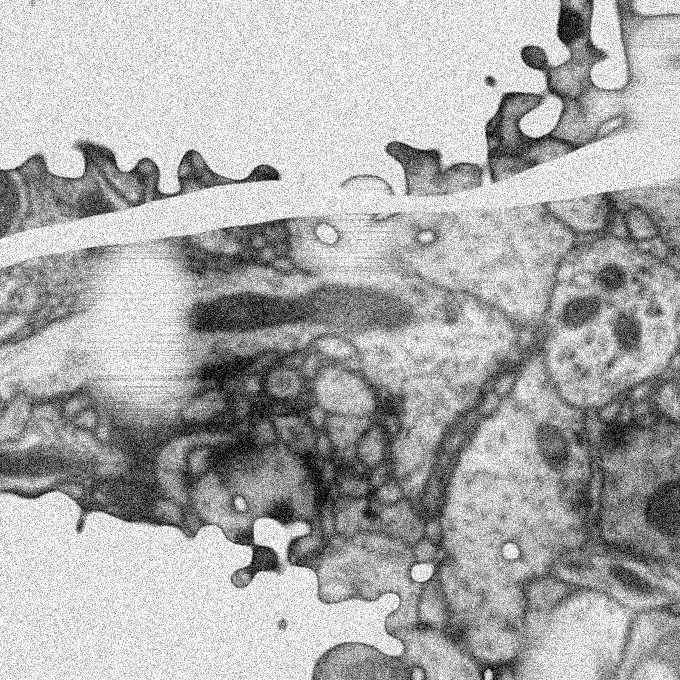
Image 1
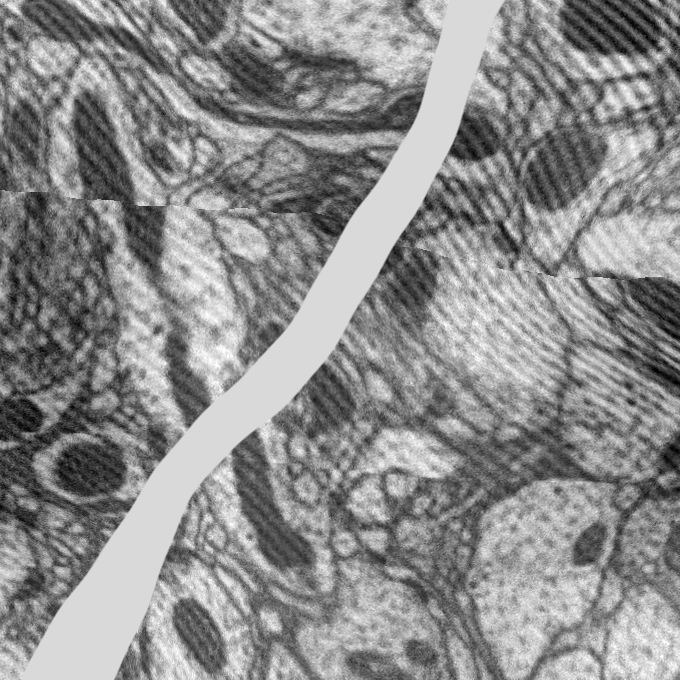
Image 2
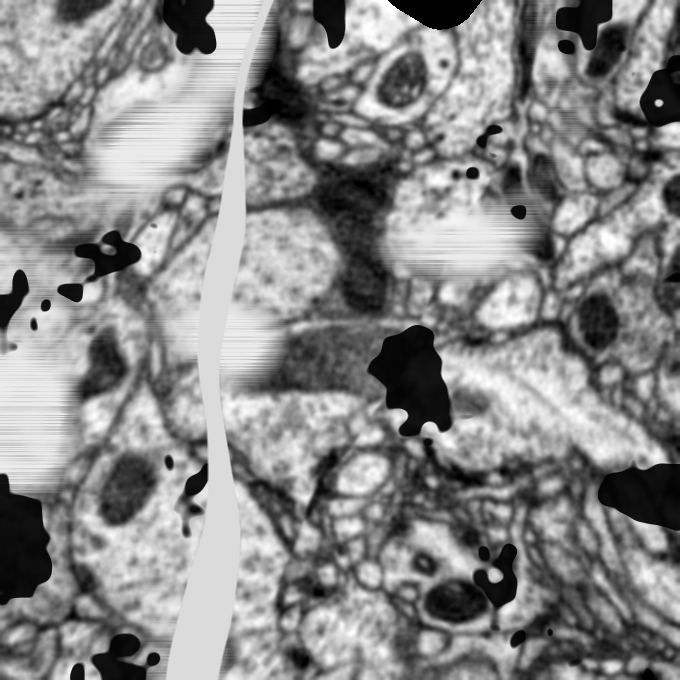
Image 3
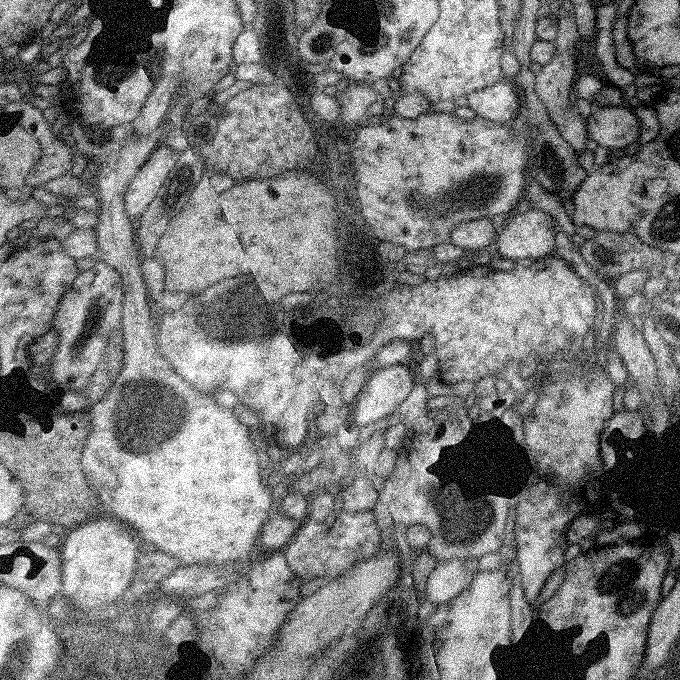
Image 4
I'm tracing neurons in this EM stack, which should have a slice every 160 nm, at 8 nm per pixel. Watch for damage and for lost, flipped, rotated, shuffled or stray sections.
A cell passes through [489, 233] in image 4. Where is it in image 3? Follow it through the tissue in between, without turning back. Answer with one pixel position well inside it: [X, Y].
[457, 290]

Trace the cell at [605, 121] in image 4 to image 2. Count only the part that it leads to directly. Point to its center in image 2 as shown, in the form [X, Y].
[49, 57]

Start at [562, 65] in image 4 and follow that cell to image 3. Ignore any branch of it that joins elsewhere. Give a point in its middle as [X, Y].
[569, 164]

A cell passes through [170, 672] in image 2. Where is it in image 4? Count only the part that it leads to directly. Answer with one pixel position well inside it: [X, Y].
[601, 612]

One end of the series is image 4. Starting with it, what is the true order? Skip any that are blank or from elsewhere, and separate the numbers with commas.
4, 3, 1, 2

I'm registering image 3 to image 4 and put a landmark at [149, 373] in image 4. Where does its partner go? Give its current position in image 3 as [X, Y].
[141, 429]

